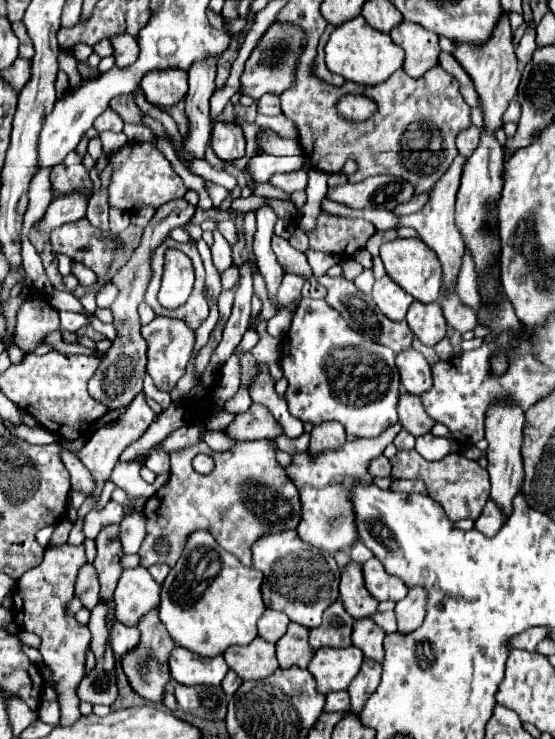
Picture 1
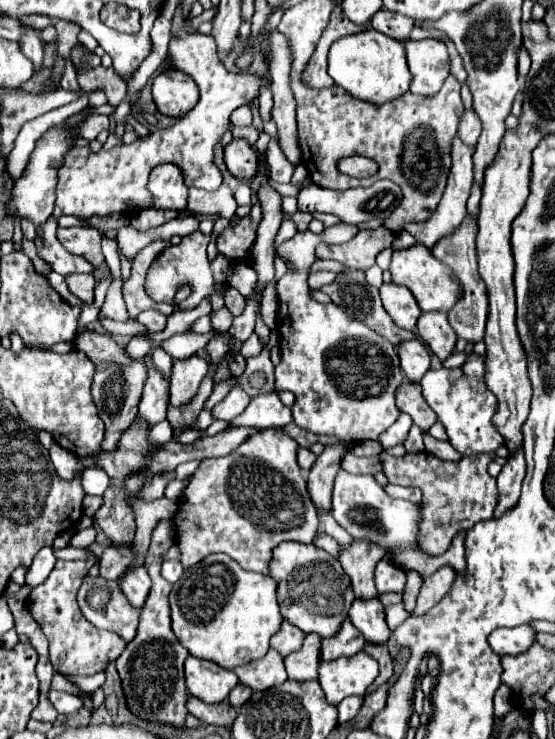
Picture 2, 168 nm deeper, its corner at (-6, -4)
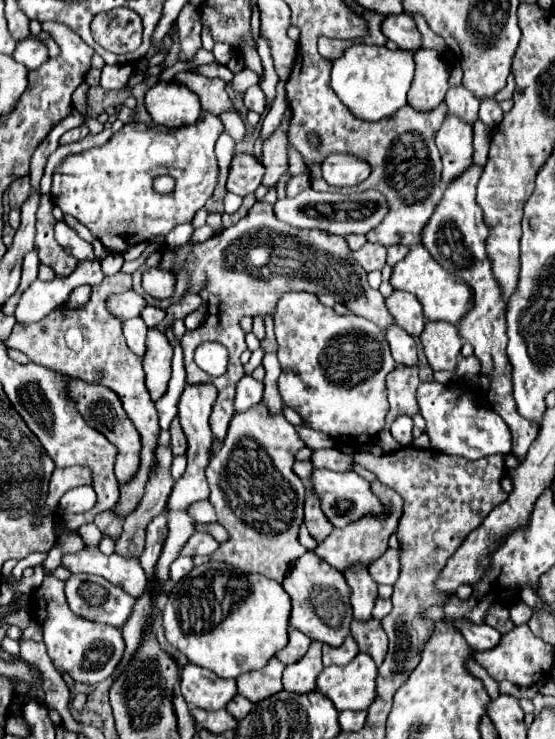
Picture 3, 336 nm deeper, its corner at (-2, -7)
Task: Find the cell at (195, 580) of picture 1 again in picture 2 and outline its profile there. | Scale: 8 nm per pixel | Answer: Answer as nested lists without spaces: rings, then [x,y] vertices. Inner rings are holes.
[[[207,555],[197,565],[185,569],[171,589],[173,633],[193,657],[211,659],[225,669],[259,659],[267,653],[269,637],[283,621],[275,589],[273,577],[241,569],[229,555]]]

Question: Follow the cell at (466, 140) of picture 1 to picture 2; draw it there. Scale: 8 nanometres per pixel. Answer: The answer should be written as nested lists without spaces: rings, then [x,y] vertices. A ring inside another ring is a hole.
[[[465,111],[463,117],[461,117],[461,123],[459,123],[459,139],[465,145],[475,147],[477,141],[479,141],[479,135],[481,135],[481,121],[479,121],[477,113]]]

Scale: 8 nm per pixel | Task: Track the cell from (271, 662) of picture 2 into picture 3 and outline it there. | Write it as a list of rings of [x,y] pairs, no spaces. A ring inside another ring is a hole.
[[[273,658],[261,672],[247,672],[245,676],[239,676],[237,678],[239,694],[257,704],[257,702],[281,692],[283,690],[283,684],[281,684],[283,668],[285,666],[277,658]]]

